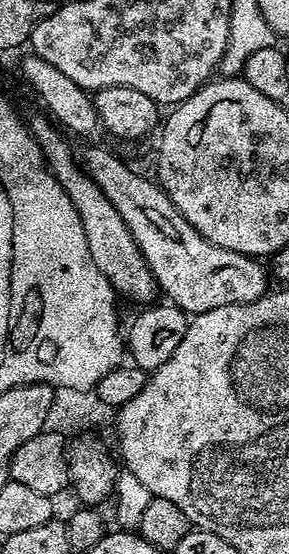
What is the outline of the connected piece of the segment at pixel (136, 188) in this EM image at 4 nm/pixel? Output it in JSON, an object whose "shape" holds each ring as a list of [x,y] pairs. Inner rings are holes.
{"shape":[[[104,147],[81,150],[78,159],[98,189],[102,189],[110,205],[118,209],[118,217],[126,221],[126,229],[130,229],[150,265],[157,288],[163,294],[165,291],[181,311],[189,316],[201,315],[210,313],[210,309],[222,309],[222,305],[258,301],[268,294],[269,268],[265,264],[263,267],[259,258],[234,253],[206,241],[206,237],[202,237],[202,233],[198,233],[198,229],[178,213],[174,201],[170,201],[170,197],[160,189],[155,178],[139,175]]]}

